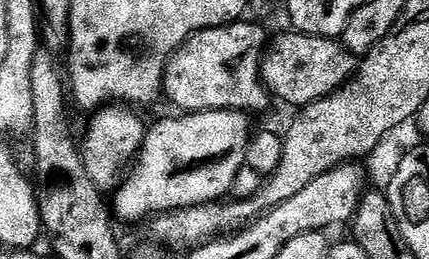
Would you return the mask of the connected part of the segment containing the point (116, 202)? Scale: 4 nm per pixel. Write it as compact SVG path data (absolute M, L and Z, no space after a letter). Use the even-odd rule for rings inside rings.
M219 110L173 115L177 116L171 117L170 120L161 120L158 124L148 125L141 153L133 161L120 188L112 193L111 208L118 221L145 219L148 221L163 212L199 206L228 197L231 182L235 182L235 174L239 174L239 170L246 164L245 155L251 135L250 117L246 113Z

